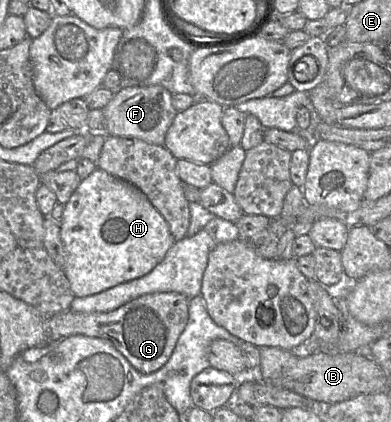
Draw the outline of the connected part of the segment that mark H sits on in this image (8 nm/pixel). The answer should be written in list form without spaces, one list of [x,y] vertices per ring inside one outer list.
[[[96,168],[81,180],[64,205],[60,235],[65,250],[64,274],[75,297],[87,297],[140,278],[166,256],[174,241],[167,222],[148,198],[134,185]]]

